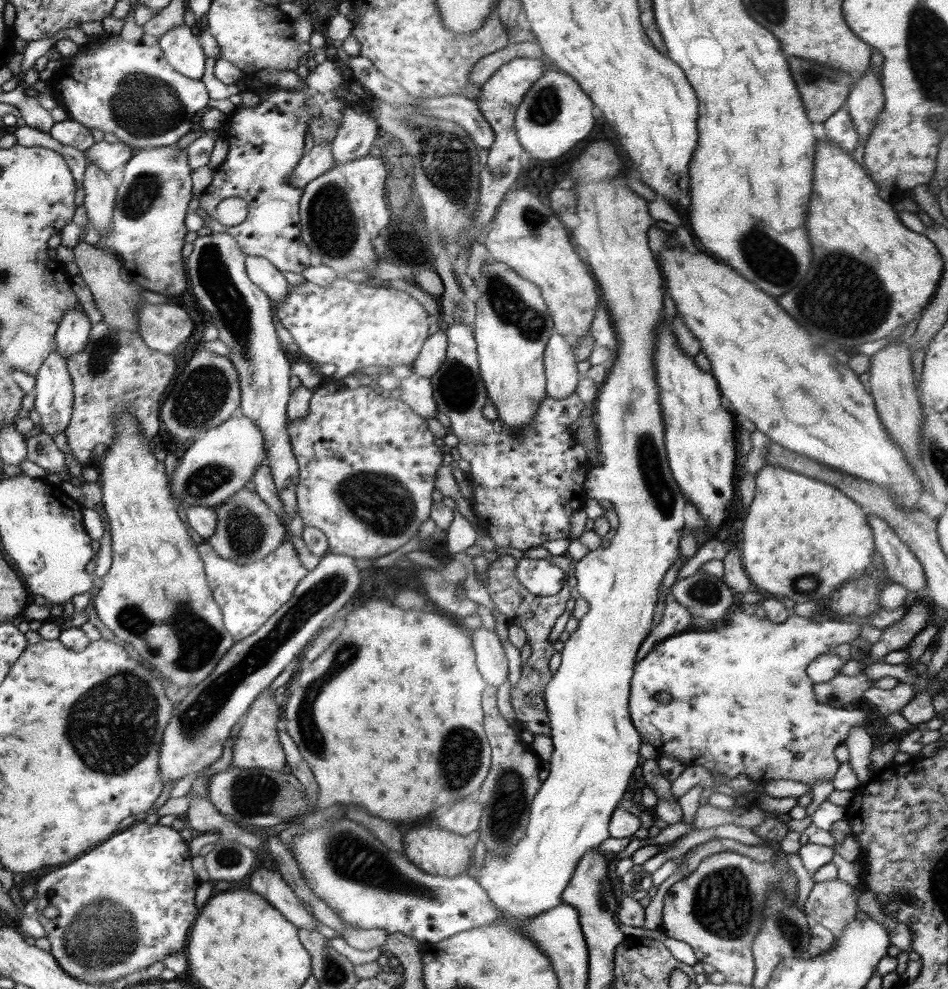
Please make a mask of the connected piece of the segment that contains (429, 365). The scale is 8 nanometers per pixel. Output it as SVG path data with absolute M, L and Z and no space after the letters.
M436 332L424 341L421 352L418 358L412 364L414 373L423 376L424 378L432 379L439 372L444 359L446 359L447 350L447 335L446 332Z

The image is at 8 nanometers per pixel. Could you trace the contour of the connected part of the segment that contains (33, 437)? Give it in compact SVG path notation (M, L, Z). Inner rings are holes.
M36 431L26 438L27 460L46 470L49 474L58 474L62 481L68 481L70 473L66 467L66 457L47 434Z

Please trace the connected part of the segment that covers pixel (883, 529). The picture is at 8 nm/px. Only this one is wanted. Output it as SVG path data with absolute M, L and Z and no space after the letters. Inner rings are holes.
M876 515L867 519L873 532L875 548L880 552L886 578L905 586L909 592L927 588L927 580L921 562L900 540L890 525Z

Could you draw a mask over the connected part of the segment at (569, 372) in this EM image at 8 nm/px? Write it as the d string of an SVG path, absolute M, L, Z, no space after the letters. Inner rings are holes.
M554 332L547 342L543 364L547 397L556 400L572 397L580 378L577 358L571 351L570 344L557 332Z

